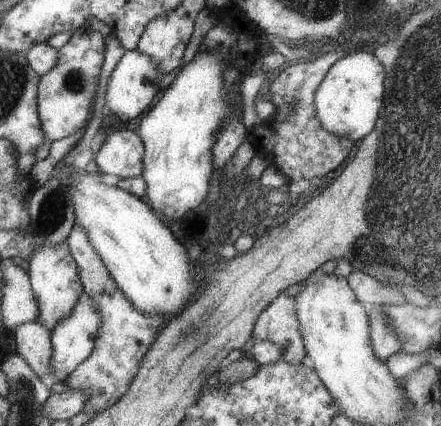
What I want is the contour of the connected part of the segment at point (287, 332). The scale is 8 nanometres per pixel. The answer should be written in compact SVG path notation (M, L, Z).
M308 281L289 286L270 302L256 319L251 334L252 341L270 341L279 346L281 358L293 365L306 359L296 303L301 287Z

